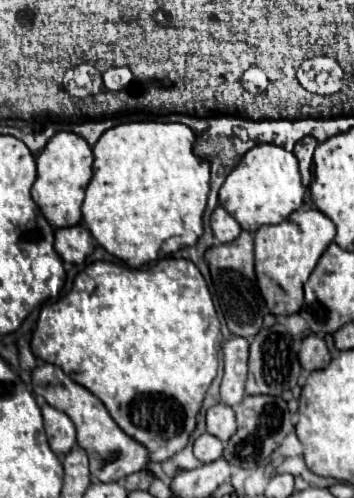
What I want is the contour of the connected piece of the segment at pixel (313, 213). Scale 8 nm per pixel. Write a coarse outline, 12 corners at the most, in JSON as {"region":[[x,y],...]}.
{"region":[[318,209],[254,235],[272,315],[300,311],[302,285],[336,235]]}

